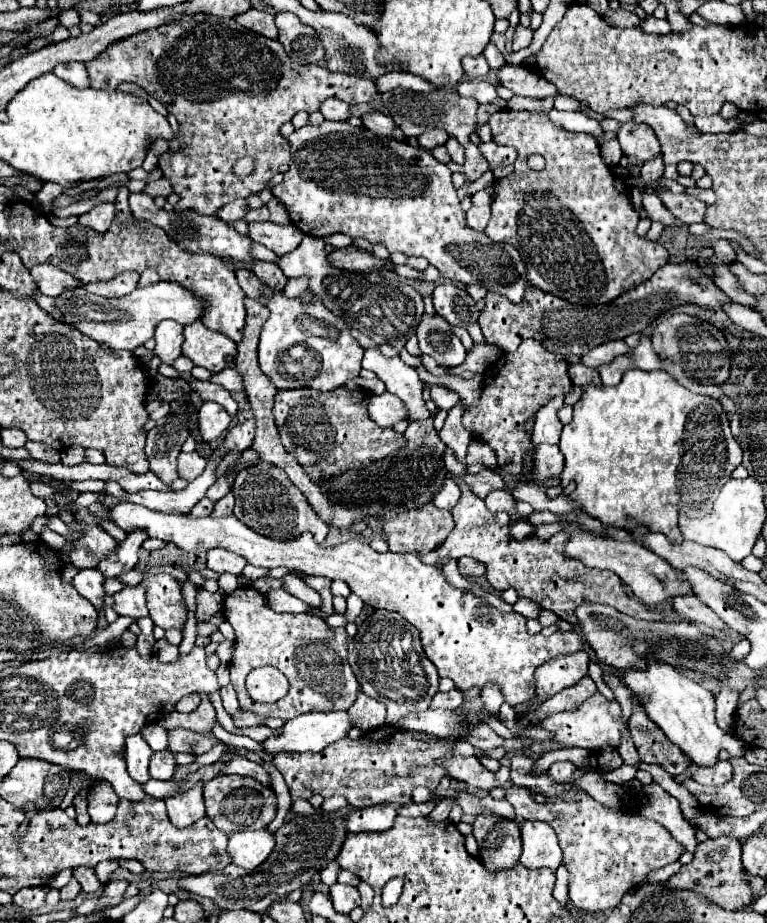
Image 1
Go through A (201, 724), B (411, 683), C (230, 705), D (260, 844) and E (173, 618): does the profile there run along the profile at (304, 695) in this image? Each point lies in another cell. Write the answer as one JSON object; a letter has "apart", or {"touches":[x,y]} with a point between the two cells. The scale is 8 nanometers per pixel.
{"A":"apart","B":{"touches":[350,665]},"C":{"touches":[236,694]},"D":"apart","E":"apart"}

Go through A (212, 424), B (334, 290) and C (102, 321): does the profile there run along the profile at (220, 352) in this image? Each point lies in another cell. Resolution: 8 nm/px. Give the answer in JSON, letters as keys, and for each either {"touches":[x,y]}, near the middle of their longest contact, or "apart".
{"A":"apart","B":"apart","C":{"touches":[192,322]}}

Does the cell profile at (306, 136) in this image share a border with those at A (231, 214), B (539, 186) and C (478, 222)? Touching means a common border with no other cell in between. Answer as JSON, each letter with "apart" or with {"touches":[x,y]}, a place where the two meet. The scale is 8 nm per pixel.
{"A":"apart","B":{"touches":[516,249]},"C":{"touches":[470,226]}}

